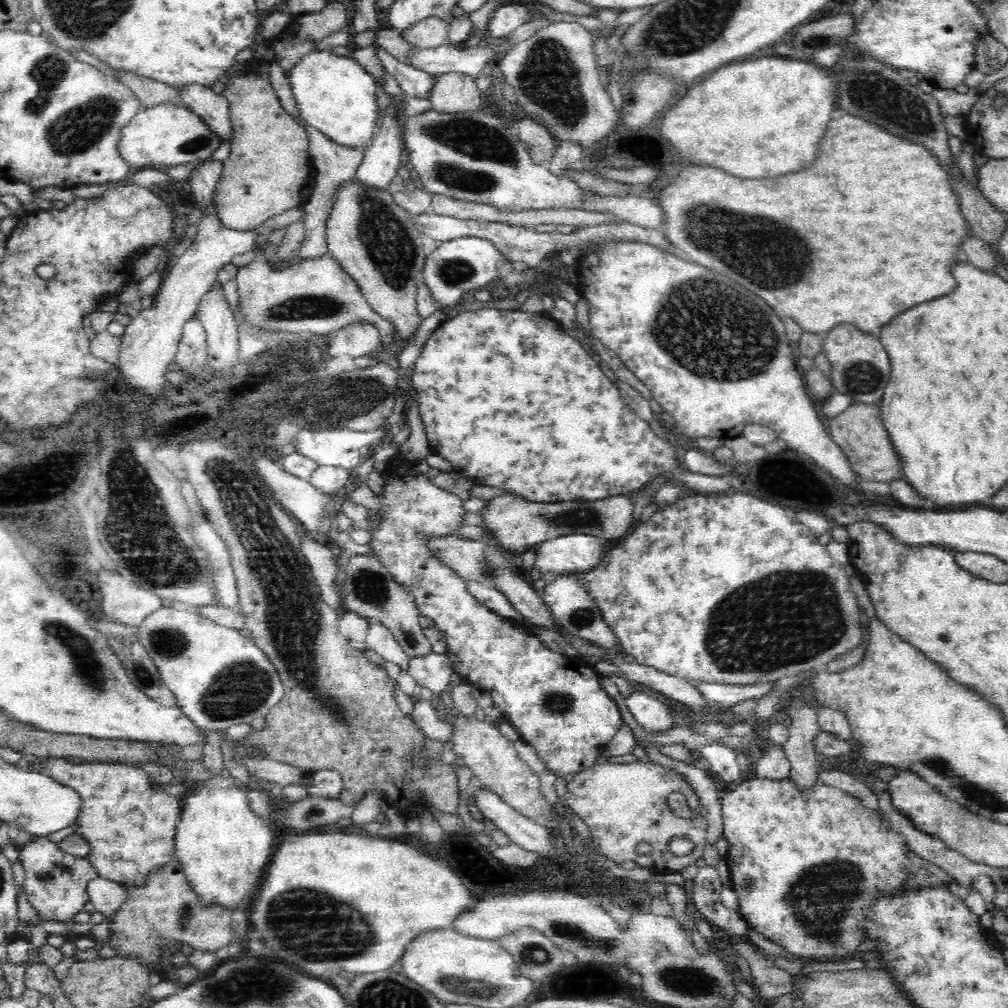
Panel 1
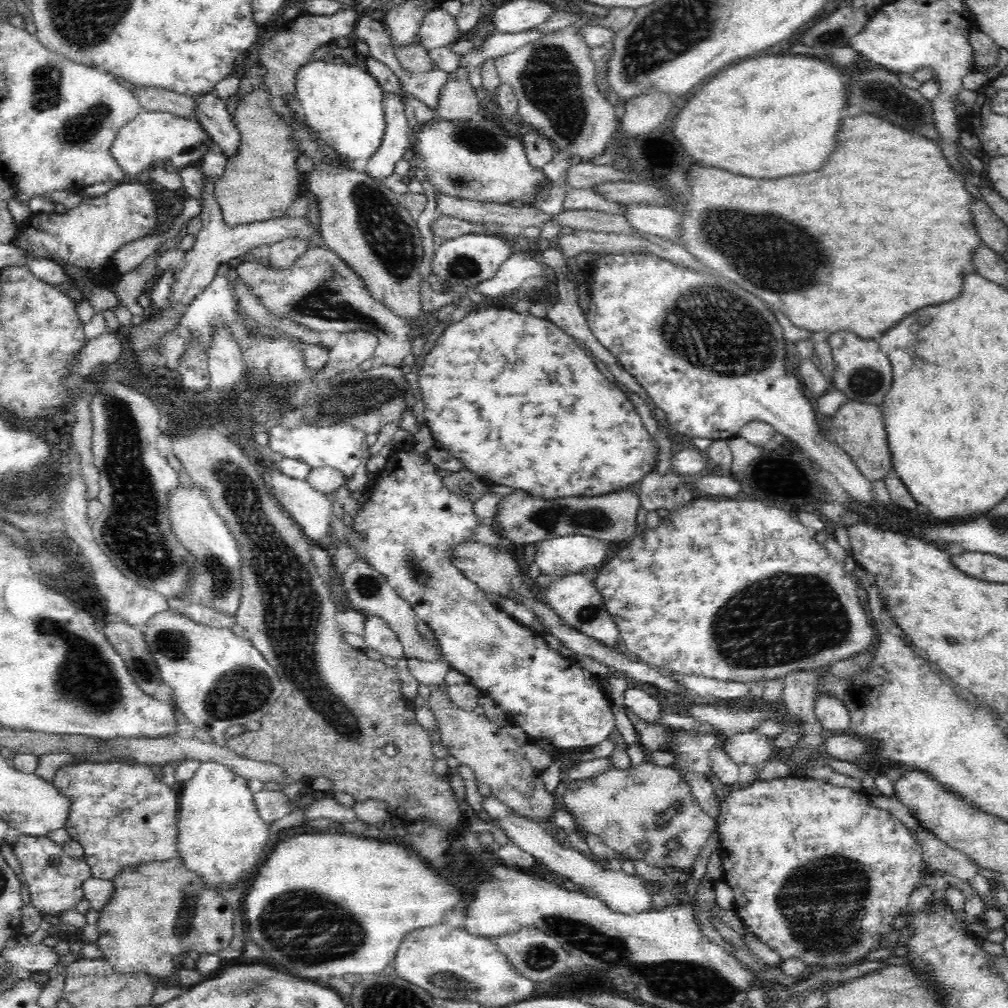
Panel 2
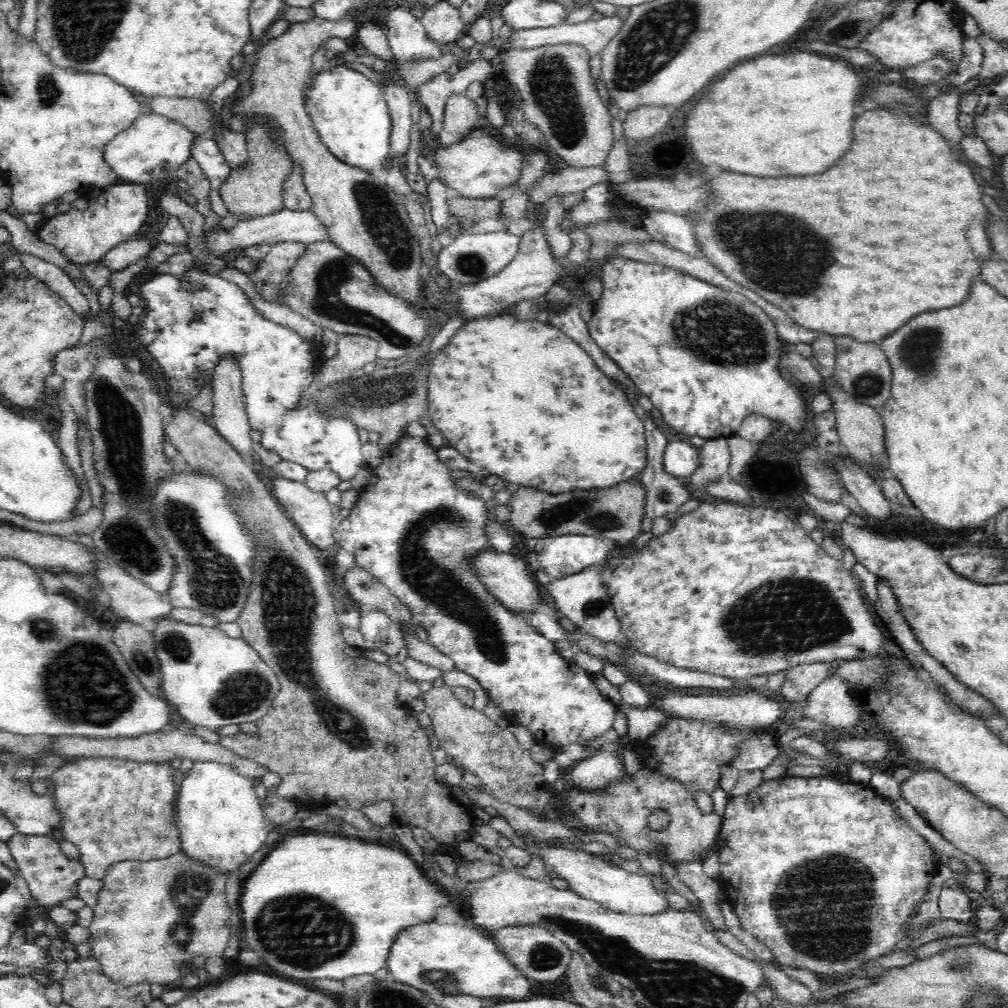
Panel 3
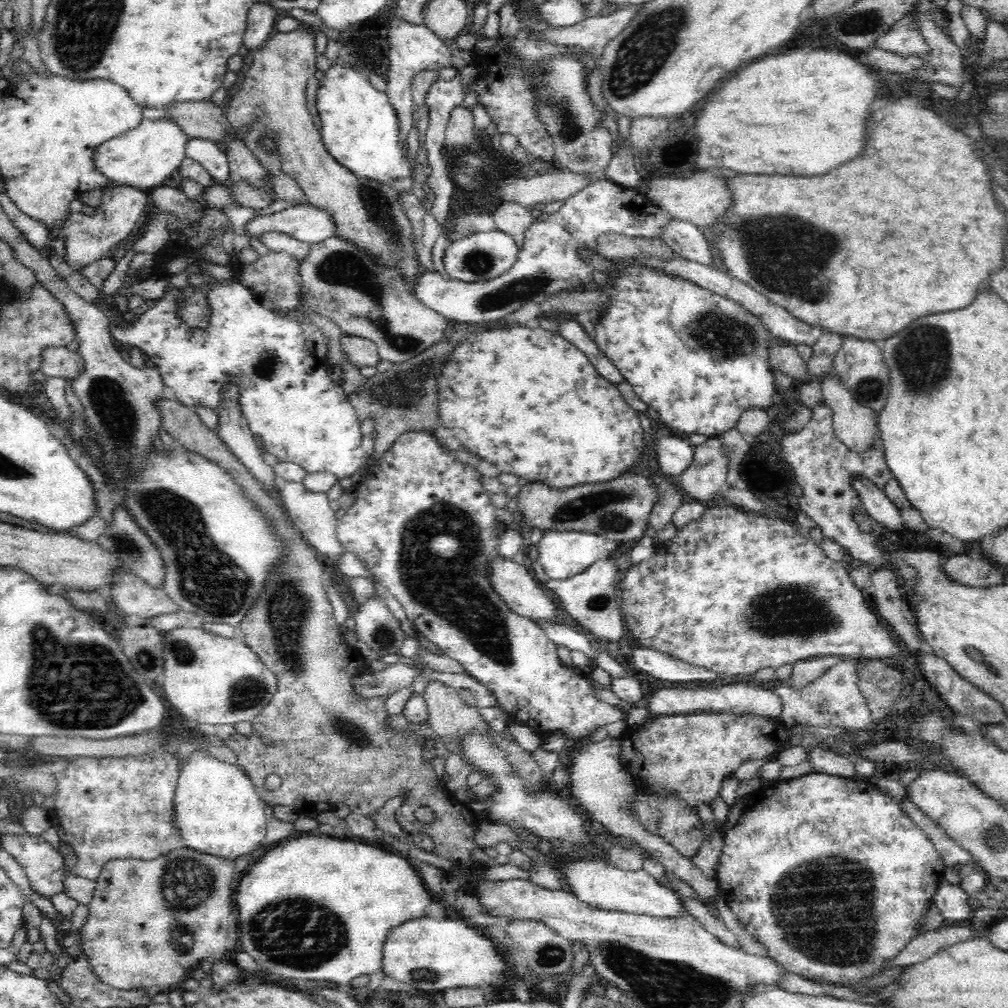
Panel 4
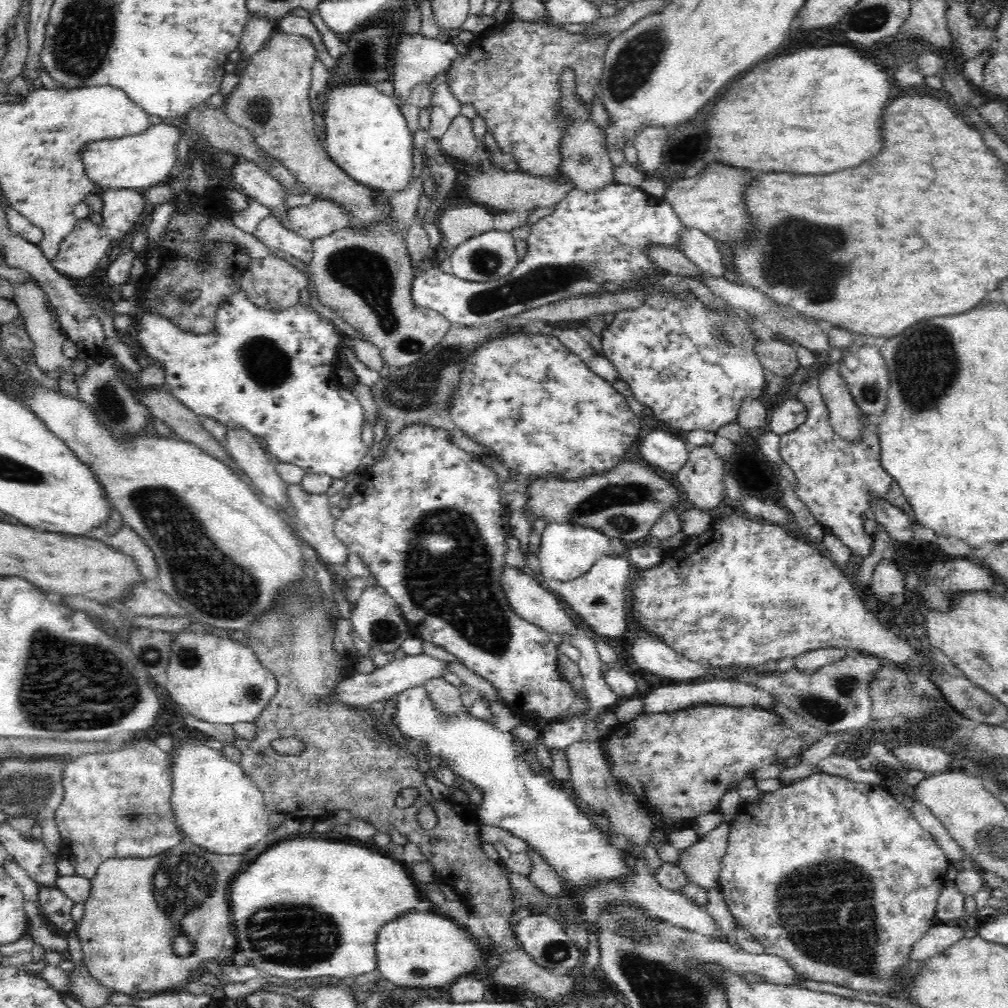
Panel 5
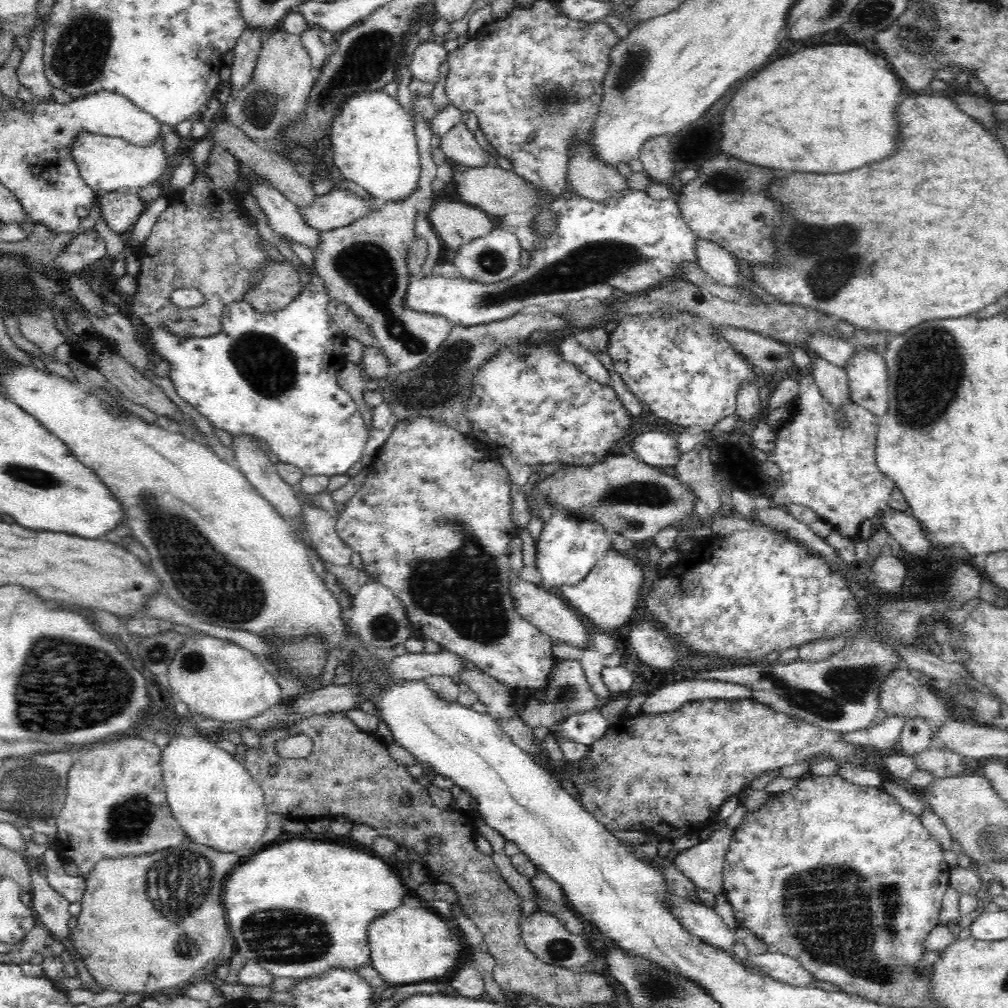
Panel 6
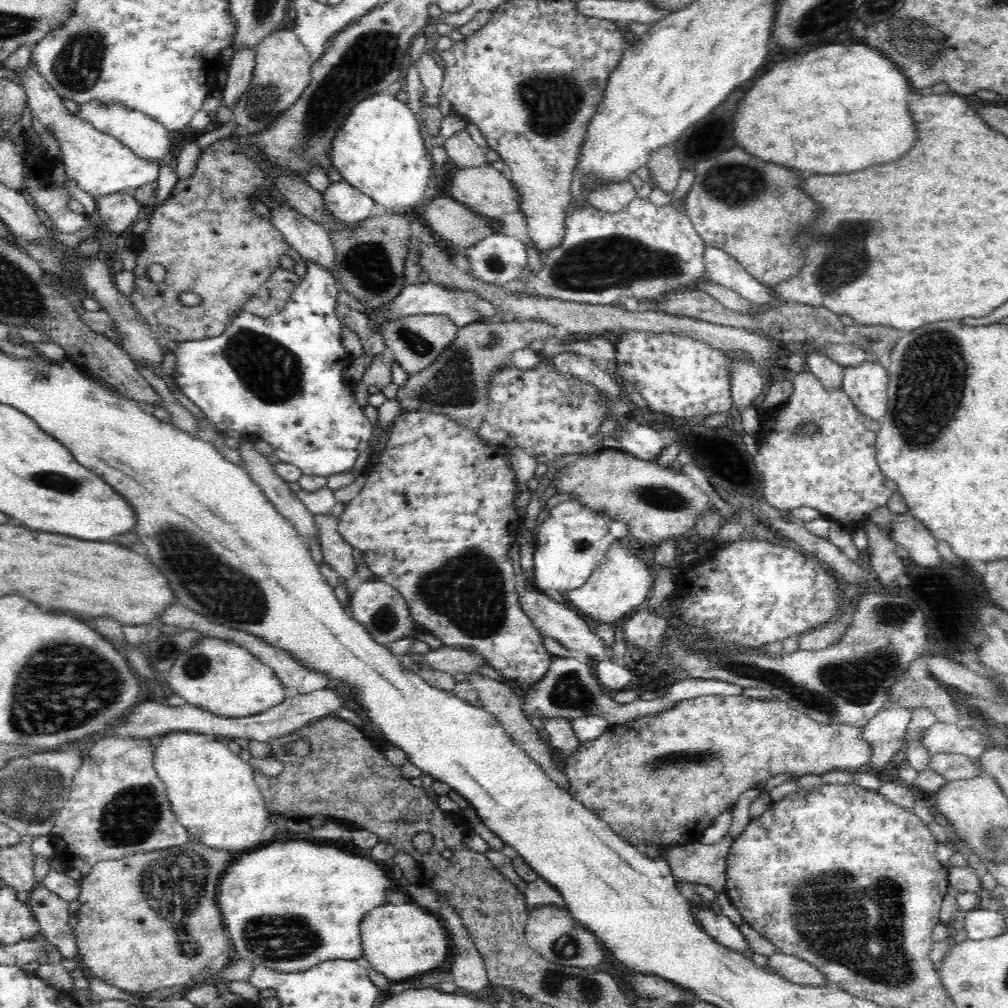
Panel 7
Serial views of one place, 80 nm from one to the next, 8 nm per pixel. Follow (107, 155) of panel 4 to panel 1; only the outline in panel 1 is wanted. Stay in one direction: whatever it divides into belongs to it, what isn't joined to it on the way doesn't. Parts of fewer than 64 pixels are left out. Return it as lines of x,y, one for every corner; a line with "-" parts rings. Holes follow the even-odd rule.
156,104
140,109
121,130
120,156
133,171
144,168
180,166
210,160
222,142
221,138
196,113
183,104

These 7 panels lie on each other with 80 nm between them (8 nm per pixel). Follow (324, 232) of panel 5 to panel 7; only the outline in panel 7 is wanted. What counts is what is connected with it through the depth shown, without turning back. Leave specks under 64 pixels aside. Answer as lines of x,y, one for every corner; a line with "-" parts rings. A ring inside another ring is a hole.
344,179
329,184
323,192
324,207
336,221
356,224
370,218
375,202

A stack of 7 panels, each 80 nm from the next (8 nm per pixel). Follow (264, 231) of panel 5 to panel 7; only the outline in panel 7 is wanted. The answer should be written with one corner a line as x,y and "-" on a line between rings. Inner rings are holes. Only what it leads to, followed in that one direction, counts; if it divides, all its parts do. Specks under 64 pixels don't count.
306,260
307,273
301,278
301,283
294,289
293,296
285,304
280,312
272,316
254,316
247,310
238,310
232,314
232,322
220,336
208,337
202,340
180,341
180,344
173,346
172,351
176,353
176,368
174,368
173,380
178,384
181,391
200,408
206,418
214,424
223,435
232,436
236,440
268,442
273,449
272,454
278,457
279,462
292,463
308,476
330,476
350,472
358,460
358,456
368,448
370,436
372,436
373,424
368,420
363,408
358,405
352,385
346,383
344,370
348,368
348,362
353,356
346,352
342,345
340,335
341,322
336,315
337,295
336,279
328,271
320,268
315,262

